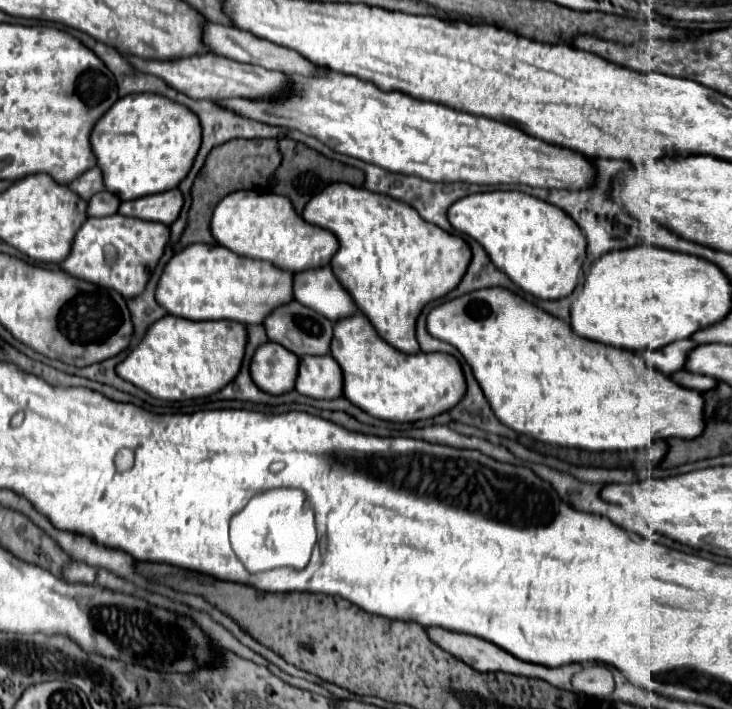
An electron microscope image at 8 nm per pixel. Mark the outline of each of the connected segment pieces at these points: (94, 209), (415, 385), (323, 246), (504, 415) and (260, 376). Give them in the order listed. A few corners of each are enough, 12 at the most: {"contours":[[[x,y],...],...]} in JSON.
{"contours":[[[102,191],[88,201],[90,217],[114,215],[120,199]],[[366,315],[334,325],[344,397],[412,423],[450,411],[466,379],[448,353],[406,355]],[[230,193],[212,233],[242,257],[290,273],[326,267],[334,233],[290,199]],[[504,287],[430,311],[496,417],[644,449],[704,431],[698,391]],[[264,343],[250,373],[262,391],[284,395],[296,385],[300,359]]]}

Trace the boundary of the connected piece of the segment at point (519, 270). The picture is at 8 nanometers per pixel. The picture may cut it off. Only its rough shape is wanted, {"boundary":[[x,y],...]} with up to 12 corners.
{"boundary":[[522,191],[456,201],[448,219],[538,299],[574,291],[586,237]]}

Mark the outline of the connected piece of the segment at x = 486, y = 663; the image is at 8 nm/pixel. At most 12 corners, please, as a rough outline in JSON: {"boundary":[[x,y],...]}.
{"boundary":[[442,627],[426,635],[482,673],[538,677],[572,691],[574,663],[544,667],[498,645]]}

